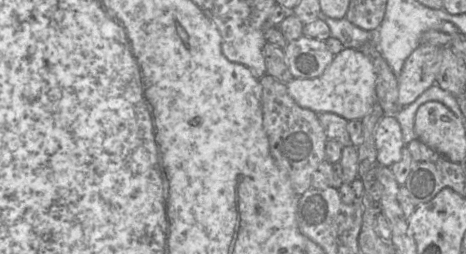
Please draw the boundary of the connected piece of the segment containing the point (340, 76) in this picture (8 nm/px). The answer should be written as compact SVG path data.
M344 48L323 74L313 79L294 78L287 84L289 95L303 108L315 113L335 113L347 121L362 120L377 103L376 72L371 59L360 49Z

